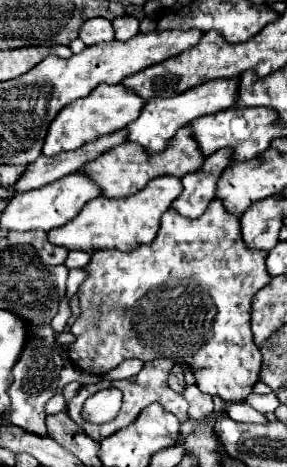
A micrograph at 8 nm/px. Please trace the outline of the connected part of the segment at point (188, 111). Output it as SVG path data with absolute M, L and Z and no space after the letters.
M217 79L217 81L205 81L197 87L191 87L177 97L147 99L139 117L125 127L129 131L127 141L141 145L147 155L153 155L155 151L161 151L161 147L165 147L165 143L177 133L179 127L187 125L189 121L193 121L197 117L211 115L215 111L223 111L223 109L233 107L235 97L237 97L237 79Z

